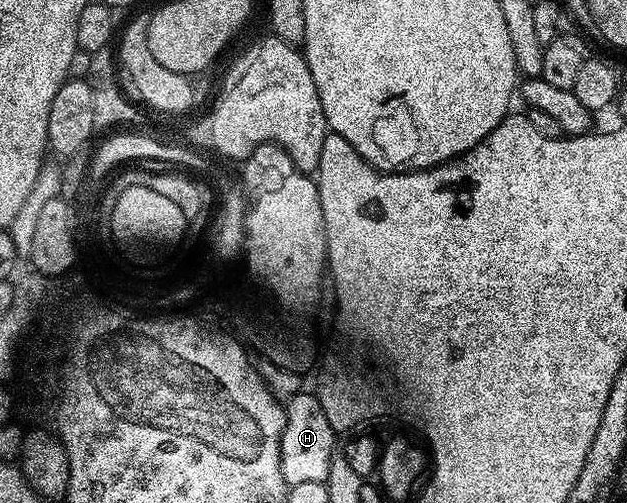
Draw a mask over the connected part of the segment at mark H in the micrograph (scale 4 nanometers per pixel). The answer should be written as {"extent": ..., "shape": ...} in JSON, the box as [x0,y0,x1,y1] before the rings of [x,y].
{"extent":[281,393,338,487],"shape":[[[300,393],[288,401],[281,434],[281,468],[286,484],[294,487],[306,481],[325,482],[331,469],[331,457],[335,454],[336,438],[338,436],[331,421],[327,421],[327,413],[323,413],[323,405],[316,394]]]}

